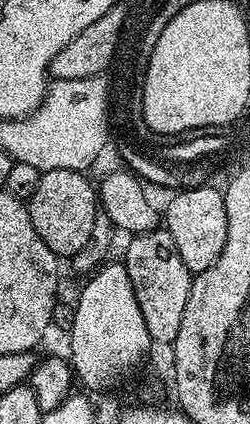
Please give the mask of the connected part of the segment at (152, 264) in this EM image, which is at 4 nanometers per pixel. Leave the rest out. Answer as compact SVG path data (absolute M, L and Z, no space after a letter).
M144 231L141 235L132 236L128 241L130 243L125 247L123 262L127 277L131 277L135 301L139 301L149 338L154 344L171 345L175 337L179 337L179 324L183 321L183 309L187 309L193 275L187 265L183 265L183 257L179 257L179 249L175 249L175 237L171 237L169 231Z

